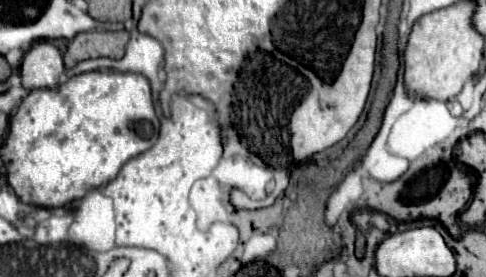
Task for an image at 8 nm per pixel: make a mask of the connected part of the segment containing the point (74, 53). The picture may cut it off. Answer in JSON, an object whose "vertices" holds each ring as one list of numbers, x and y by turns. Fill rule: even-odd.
{"vertices":[[85,31,77,35,65,53,65,67,75,67,79,61,95,59,95,57,111,57,121,59,125,55,125,45,129,41,129,33,123,31],[121,39,121,53,119,53]]}

